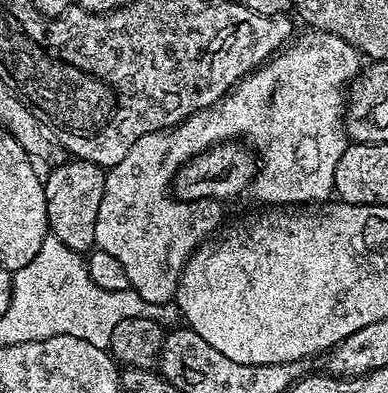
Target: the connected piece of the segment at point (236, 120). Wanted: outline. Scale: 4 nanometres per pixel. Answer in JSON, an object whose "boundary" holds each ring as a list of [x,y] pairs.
{"boundary":[[[313,31],[302,43],[296,43],[272,56],[213,106],[197,111],[167,131],[139,137],[139,141],[127,149],[127,157],[106,170],[103,201],[95,221],[95,244],[99,251],[101,247],[102,256],[115,257],[115,261],[123,265],[130,288],[137,291],[143,301],[165,305],[176,296],[177,283],[187,261],[206,242],[208,231],[213,227],[208,213],[201,208],[204,206],[178,199],[171,190],[173,178],[188,159],[202,155],[218,143],[242,139],[255,150],[259,160],[251,195],[265,203],[261,205],[316,205],[326,202],[334,194],[335,165],[339,165],[339,157],[343,157],[347,146],[347,88],[361,74],[363,56],[343,41],[343,37],[335,37],[326,31]]]}

